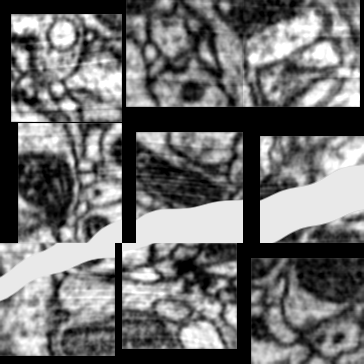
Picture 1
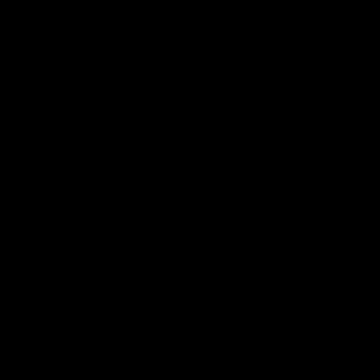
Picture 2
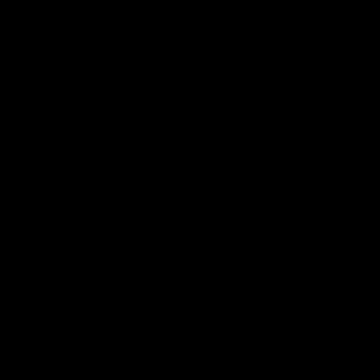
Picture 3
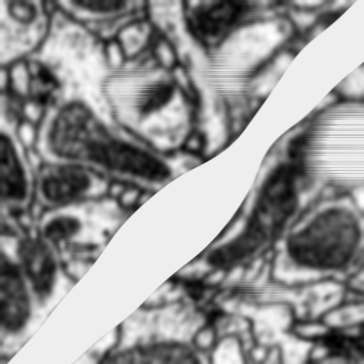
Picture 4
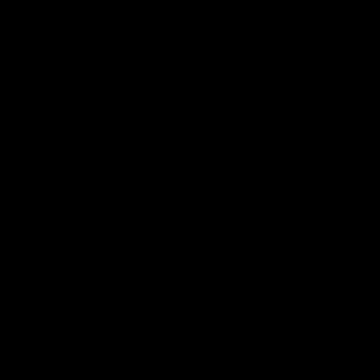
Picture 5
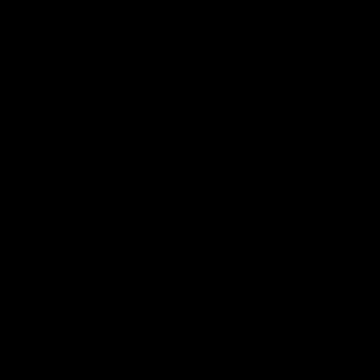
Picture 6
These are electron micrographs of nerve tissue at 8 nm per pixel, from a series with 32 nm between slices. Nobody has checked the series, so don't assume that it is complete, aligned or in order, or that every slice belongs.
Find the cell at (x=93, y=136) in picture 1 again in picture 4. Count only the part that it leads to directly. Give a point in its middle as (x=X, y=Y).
(x=34, y=112)

